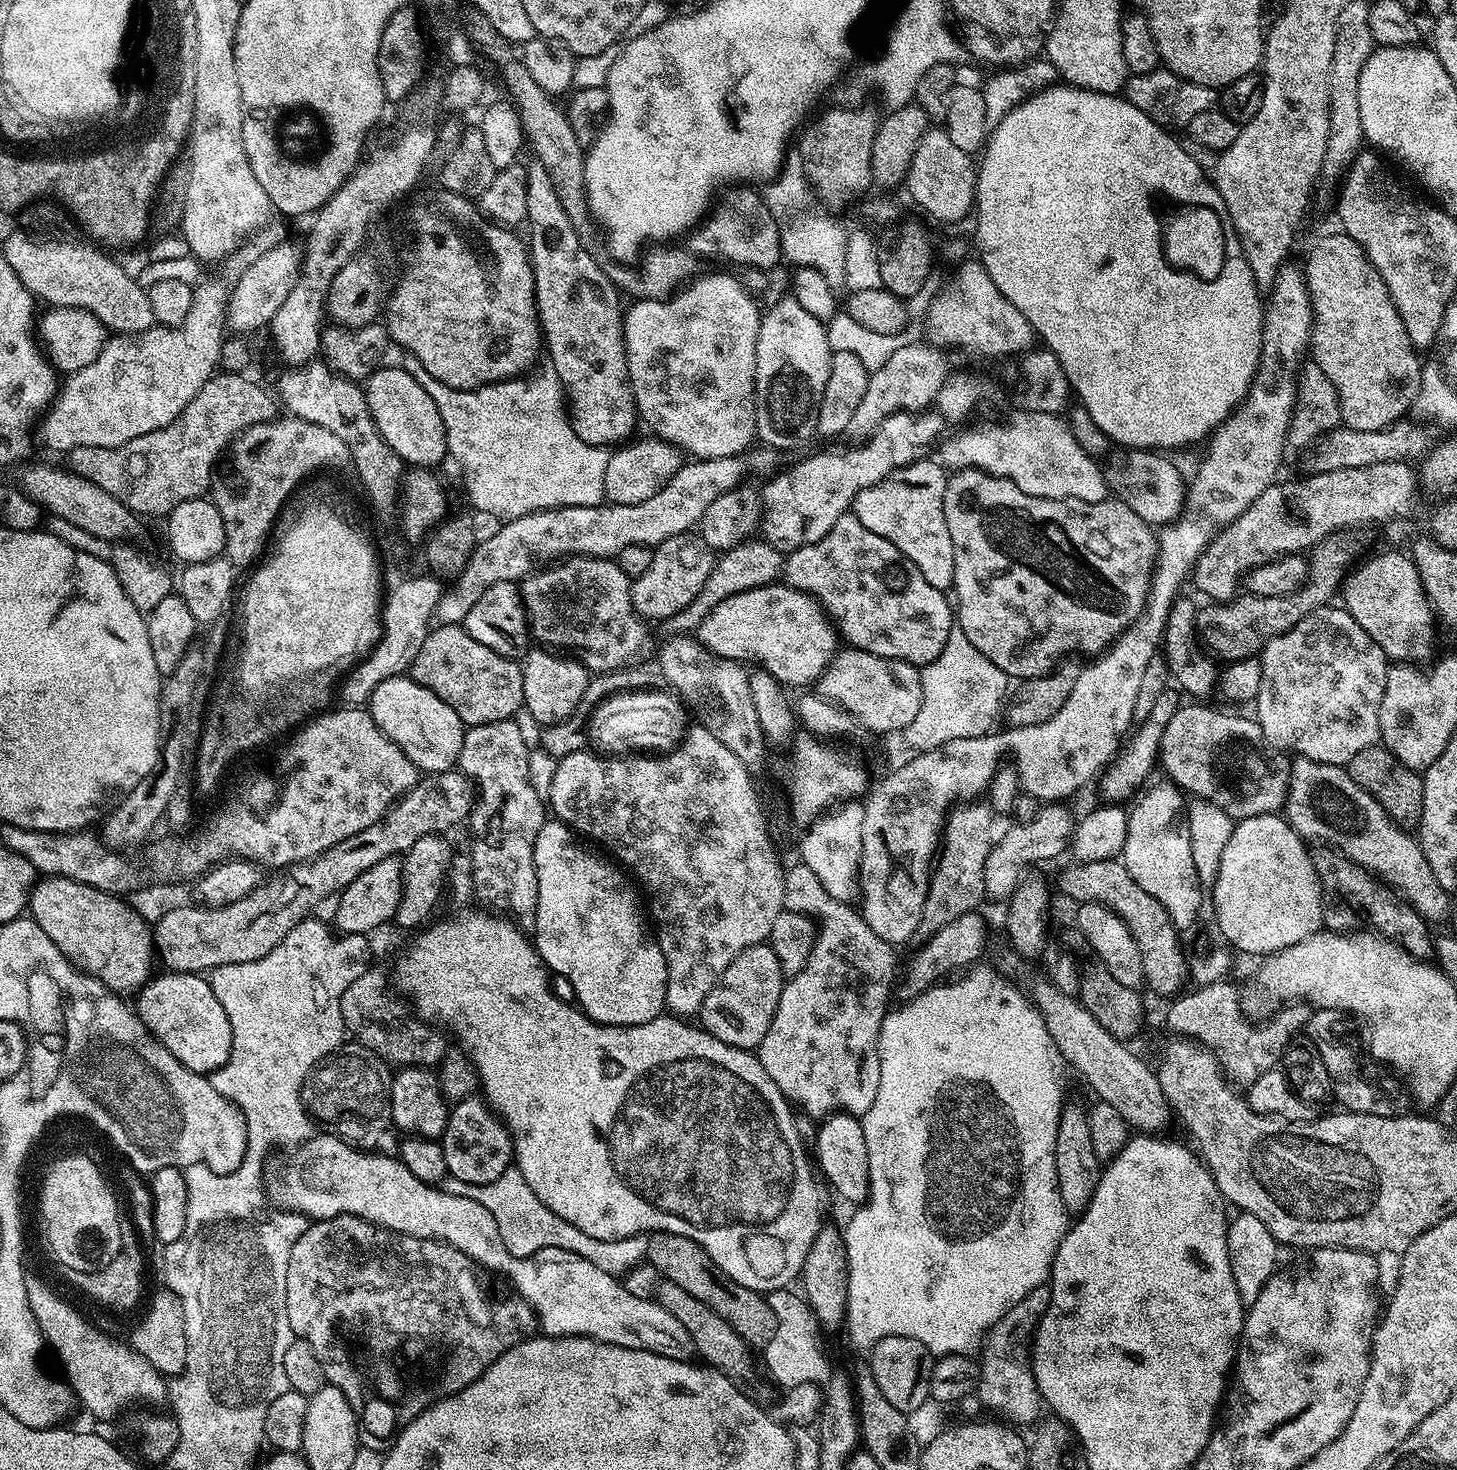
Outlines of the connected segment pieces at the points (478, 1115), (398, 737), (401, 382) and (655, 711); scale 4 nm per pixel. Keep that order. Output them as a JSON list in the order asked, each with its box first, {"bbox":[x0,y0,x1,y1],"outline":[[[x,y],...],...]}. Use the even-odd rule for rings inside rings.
[{"bbox":[439,1094,514,1184],"outline":[[[476,1094],[451,1105],[446,1130],[439,1141],[446,1158],[448,1176],[453,1180],[493,1184],[514,1164],[512,1135],[508,1132],[508,1125],[488,1107],[487,1100]]]},{"bbox":[366,674,466,773],"outline":[[[408,674],[386,678],[386,682],[374,690],[366,707],[378,730],[382,730],[421,773],[451,772],[457,767],[466,726],[434,690],[426,690],[426,686]]]},{"bbox":[366,366,448,469],"outline":[[[399,366],[377,368],[366,381],[366,395],[376,429],[405,465],[435,469],[436,464],[446,460],[448,443],[438,406],[434,406],[434,398],[430,398],[430,394],[426,394],[426,390],[414,382],[406,369]]]},{"bbox":[587,691,688,755],"outline":[[[656,691],[616,693],[605,699],[588,720],[587,740],[589,738],[597,751],[609,755],[671,751],[683,740],[688,729],[688,714],[677,697]]]}]

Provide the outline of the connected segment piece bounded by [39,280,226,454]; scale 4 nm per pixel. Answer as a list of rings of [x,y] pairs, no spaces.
[[[212,280],[209,284],[196,284],[192,293],[192,301],[190,302],[190,310],[186,314],[186,318],[181,324],[176,326],[153,326],[145,330],[145,332],[137,335],[116,334],[111,337],[105,344],[104,348],[98,354],[90,365],[78,370],[77,372],[69,372],[63,377],[62,383],[59,385],[56,399],[48,405],[43,413],[40,424],[40,440],[52,452],[61,452],[67,454],[73,448],[78,446],[102,446],[103,448],[113,448],[114,446],[122,446],[122,442],[130,442],[130,438],[142,438],[142,434],[150,434],[150,430],[158,430],[166,427],[170,422],[174,422],[174,418],[178,418],[178,414],[182,414],[182,410],[186,410],[186,406],[194,398],[194,394],[198,394],[198,390],[202,390],[202,386],[206,386],[206,382],[211,376],[217,375],[220,368],[219,352],[222,350],[223,342],[226,339],[226,288],[219,284],[218,281]]]

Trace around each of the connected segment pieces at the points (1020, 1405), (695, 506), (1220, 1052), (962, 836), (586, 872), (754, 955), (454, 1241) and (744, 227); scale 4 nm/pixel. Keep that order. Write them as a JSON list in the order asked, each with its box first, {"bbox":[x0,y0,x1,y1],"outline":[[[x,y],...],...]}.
[{"bbox":[978,1283,1052,1426],"outline":[[[1047,1283],[1030,1290],[1030,1294],[1026,1294],[1026,1298],[1022,1298],[1022,1302],[1014,1306],[1014,1310],[1010,1310],[1002,1318],[998,1318],[998,1322],[994,1322],[994,1326],[984,1338],[983,1348],[978,1356],[980,1365],[978,1397],[980,1396],[981,1402],[990,1411],[1000,1415],[997,1417],[1016,1426],[1035,1425],[1042,1416],[1040,1413],[1042,1401],[1038,1382],[1034,1378],[1029,1344],[1036,1331],[1037,1322],[1050,1306],[1051,1293],[1052,1289]]]},{"bbox":[434,446,778,625],"outline":[[[756,446],[738,456],[713,460],[693,459],[685,462],[678,474],[674,474],[674,478],[670,478],[670,482],[666,482],[666,486],[662,486],[654,498],[646,498],[646,502],[605,502],[594,506],[544,508],[540,512],[531,512],[522,518],[501,523],[497,527],[500,529],[493,536],[488,536],[485,540],[483,537],[482,542],[477,543],[468,565],[461,570],[455,581],[456,588],[449,587],[440,597],[434,615],[435,623],[463,625],[470,606],[474,606],[474,602],[478,602],[478,598],[482,598],[482,594],[494,586],[494,582],[519,582],[525,576],[531,576],[533,572],[569,556],[616,558],[626,546],[655,546],[666,538],[674,538],[695,529],[702,514],[706,514],[706,506],[710,506],[714,498],[722,498],[722,494],[741,487],[747,472],[753,472],[756,476],[765,475],[764,477],[775,473],[778,468],[776,456],[773,449]]]},{"bbox":[1164,979,1313,1086],"outline":[[[1227,979],[1215,980],[1213,984],[1193,987],[1193,992],[1185,991],[1177,995],[1169,1003],[1173,1004],[1169,1006],[1164,1020],[1172,1031],[1169,1033],[1195,1040],[1209,1048],[1233,1085],[1247,1086],[1254,1082],[1254,1078],[1266,1074],[1266,1070],[1277,1067],[1281,1063],[1280,1059],[1285,1059],[1294,1038],[1292,1035],[1305,1027],[1313,1009],[1304,1002],[1288,1002],[1277,1007],[1273,1011],[1277,1012],[1269,1020],[1251,1024],[1240,1009],[1239,990],[1228,983]]]},{"bbox":[915,802,994,941],"outline":[[[960,802],[949,811],[928,878],[926,902],[922,906],[922,918],[915,935],[917,941],[928,940],[942,930],[946,922],[954,922],[954,918],[962,918],[962,914],[975,912],[981,907],[980,900],[985,899],[985,860],[994,843],[992,820],[994,813],[987,802]]]},{"bbox":[532,818,668,1026],"outline":[[[555,818],[545,819],[542,830],[538,830],[538,838],[534,838],[532,853],[534,854],[534,866],[536,867],[536,877],[538,878],[538,906],[536,907],[536,918],[534,921],[536,951],[540,953],[545,965],[555,975],[565,976],[566,978],[570,978],[570,982],[574,982],[576,1000],[581,1009],[593,1010],[592,1008],[600,1008],[598,1019],[601,1024],[613,1024],[614,1026],[649,1024],[655,1016],[661,1015],[666,1008],[664,1003],[664,999],[666,998],[666,982],[668,981],[666,958],[662,954],[660,945],[656,942],[655,935],[651,931],[644,932],[644,920],[646,924],[646,916],[642,911],[642,900],[638,895],[637,889],[634,887],[633,881],[615,863],[612,865],[610,861],[603,860],[602,857],[595,856],[592,852],[587,852],[582,845],[576,844],[576,840],[578,841],[577,833],[573,832],[567,824]]]},{"bbox":[698,944,786,1049],"outline":[[[755,944],[742,950],[742,954],[726,966],[714,990],[706,994],[706,1002],[702,1002],[698,1013],[699,1027],[718,1038],[718,1042],[726,1042],[726,1046],[759,1049],[762,1038],[766,1038],[766,1030],[770,1030],[770,1022],[774,1022],[785,983],[786,974],[771,944]]]},{"bbox":[270,1134,697,1360],"outline":[[[331,1134],[313,1135],[312,1139],[303,1141],[295,1152],[296,1160],[288,1164],[288,1184],[280,1180],[270,1188],[271,1199],[279,1207],[289,1212],[298,1212],[313,1221],[335,1216],[358,1216],[372,1224],[379,1224],[381,1228],[410,1234],[414,1238],[446,1242],[462,1250],[481,1269],[489,1268],[492,1272],[520,1276],[519,1295],[536,1312],[538,1328],[543,1335],[588,1336],[591,1340],[600,1340],[604,1344],[646,1350],[675,1360],[692,1360],[697,1355],[696,1343],[690,1338],[686,1326],[682,1326],[682,1322],[678,1322],[678,1318],[674,1318],[674,1314],[666,1311],[655,1299],[643,1300],[634,1297],[617,1277],[611,1276],[606,1270],[598,1270],[594,1262],[558,1246],[538,1250],[530,1258],[512,1256],[510,1250],[506,1250],[506,1242],[502,1242],[502,1234],[498,1230],[498,1222],[494,1222],[494,1214],[490,1214],[490,1210],[486,1210],[482,1202],[450,1194],[443,1187],[414,1178],[414,1174],[410,1174],[410,1170],[406,1170],[406,1166],[395,1155],[379,1156],[379,1151],[376,1150],[357,1150],[345,1140],[339,1140]]]},{"bbox":[686,186,781,269],"outline":[[[732,186],[719,193],[710,215],[687,233],[686,248],[701,261],[729,260],[735,266],[769,269],[781,263],[781,227],[767,209],[763,195],[752,186]]]}]

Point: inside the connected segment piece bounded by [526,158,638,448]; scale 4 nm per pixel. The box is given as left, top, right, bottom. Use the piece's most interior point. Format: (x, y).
(582, 325)

